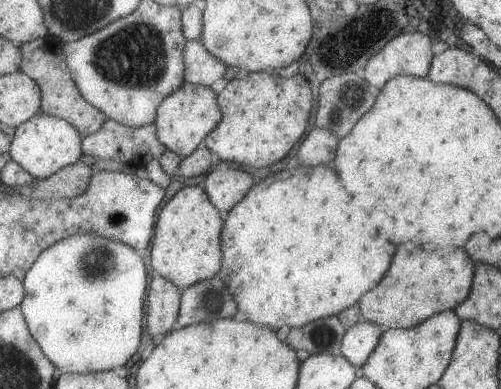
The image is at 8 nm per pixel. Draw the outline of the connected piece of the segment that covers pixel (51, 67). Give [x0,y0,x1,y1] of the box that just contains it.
[19,35,108,137]

